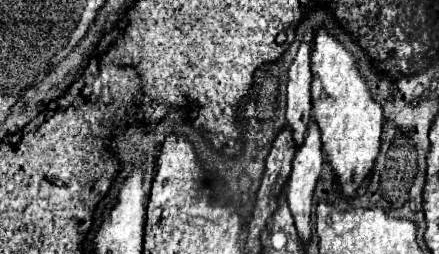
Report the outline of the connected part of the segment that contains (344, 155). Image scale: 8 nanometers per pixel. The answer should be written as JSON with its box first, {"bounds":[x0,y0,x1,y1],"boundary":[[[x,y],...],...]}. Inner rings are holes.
{"bounds":[312,29,382,195],"boundary":[[[320,29],[312,49],[312,119],[320,129],[322,151],[344,195],[352,195],[372,171],[380,151],[382,107],[370,97],[354,57],[328,31]]]}

